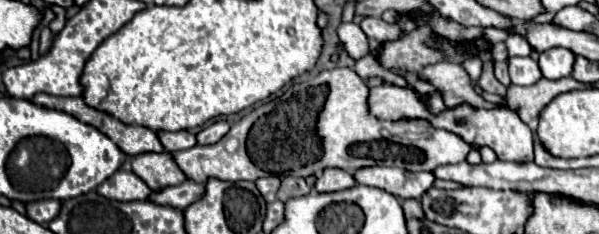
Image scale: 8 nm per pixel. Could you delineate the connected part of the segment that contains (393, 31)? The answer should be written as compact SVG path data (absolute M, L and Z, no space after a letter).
M364 18L360 22L360 28L370 40L374 40L378 44L396 40L396 38L400 38L400 32L402 32L398 24L388 24L382 18Z

